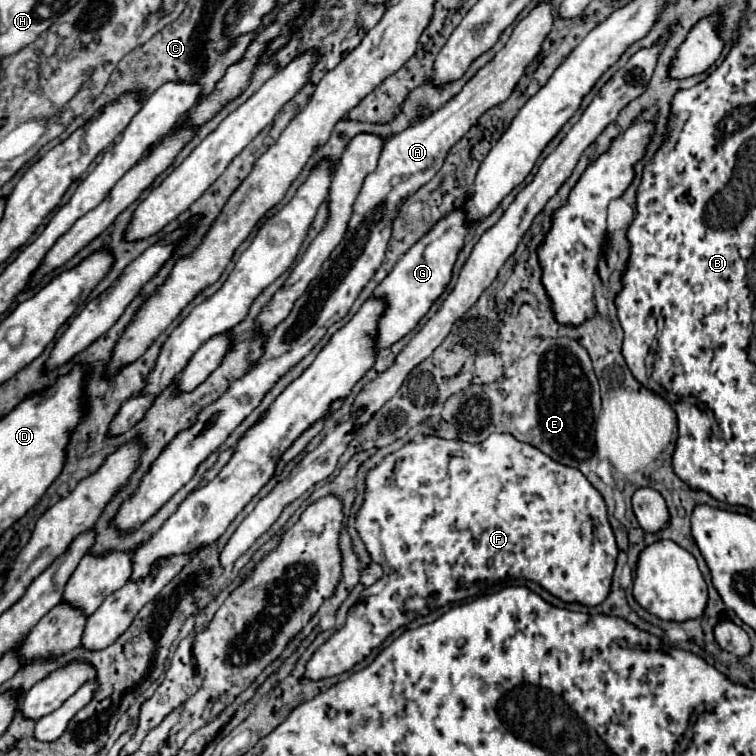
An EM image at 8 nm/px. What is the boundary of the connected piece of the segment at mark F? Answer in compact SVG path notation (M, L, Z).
M489 435L483 443L471 445L471 443L459 443L459 441L447 441L447 439L439 439L439 437L425 437L423 443L407 443L403 449L387 455L373 471L369 471L367 475L367 491L365 491L365 501L363 507L357 515L357 531L371 555L373 561L377 561L383 567L383 577L367 587L361 595L361 601L349 611L347 615L347 623L343 629L335 631L331 635L331 639L327 643L323 643L311 657L311 661L307 663L307 677L309 679L325 679L325 677L333 677L333 675L341 675L343 671L349 671L355 663L363 661L371 649L379 647L395 629L409 625L415 619L415 613L405 611L403 601L409 595L415 593L431 593L431 609L435 607L443 607L447 603L457 603L463 601L467 597L477 595L479 591L485 589L485 581L487 587L491 583L497 583L501 579L507 577L509 569L513 569L513 575L523 575L529 581L539 583L545 591L549 591L551 595L559 597L565 603L581 603L587 607L599 605L611 589L611 575L615 569L615 559L617 559L617 545L615 545L615 537L611 531L611 525L607 521L607 507L603 497L599 495L599 491L595 491L595 487L585 479L585 475L579 469L571 469L571 467L563 467L561 463L555 463L551 457L543 455L539 449L527 445L527 443L519 443L515 437L511 435Z

